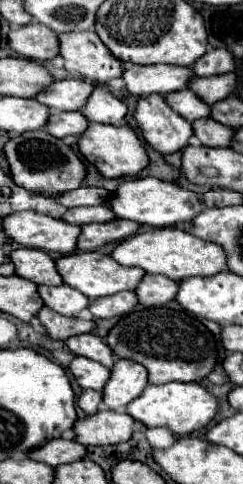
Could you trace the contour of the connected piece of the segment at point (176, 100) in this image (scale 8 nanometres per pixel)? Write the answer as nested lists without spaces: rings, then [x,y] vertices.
[[[183,88],[177,92],[171,92],[167,96],[163,96],[167,106],[171,106],[177,114],[201,114],[201,118],[209,116],[209,106],[205,102],[201,102],[191,90]]]

